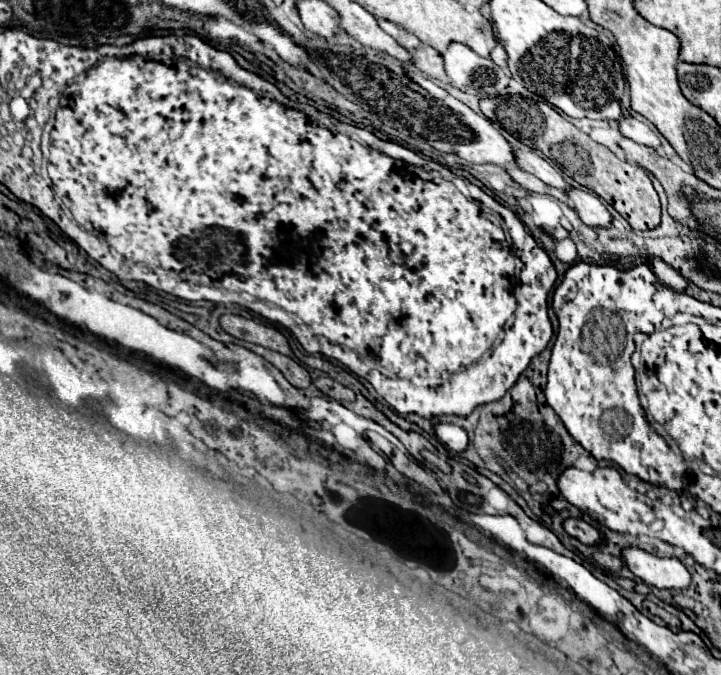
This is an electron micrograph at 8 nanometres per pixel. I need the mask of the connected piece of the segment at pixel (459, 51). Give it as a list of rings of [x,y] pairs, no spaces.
[[[452,42],[442,58],[450,82],[464,92],[498,96],[508,86],[506,72],[490,58],[470,50],[466,44]]]

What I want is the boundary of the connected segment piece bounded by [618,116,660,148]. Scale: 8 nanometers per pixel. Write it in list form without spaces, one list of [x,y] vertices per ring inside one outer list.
[[[622,116],[620,122],[618,122],[618,126],[620,126],[620,132],[626,138],[630,138],[630,140],[634,140],[638,144],[646,144],[646,146],[652,146],[652,148],[660,146],[660,140],[650,130],[650,126],[646,126],[644,122],[640,122],[640,120],[632,118],[632,116]]]

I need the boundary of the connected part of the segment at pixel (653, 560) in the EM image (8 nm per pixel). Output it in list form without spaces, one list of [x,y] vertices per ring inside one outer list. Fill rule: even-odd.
[[[638,546],[624,548],[622,558],[634,576],[656,588],[682,590],[690,584],[690,574],[678,558],[660,558]]]

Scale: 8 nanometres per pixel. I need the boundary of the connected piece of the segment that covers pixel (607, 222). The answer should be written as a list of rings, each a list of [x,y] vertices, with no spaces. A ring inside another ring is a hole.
[[[570,188],[568,200],[584,224],[612,228],[612,214],[604,200],[600,200],[596,194],[582,188]]]

